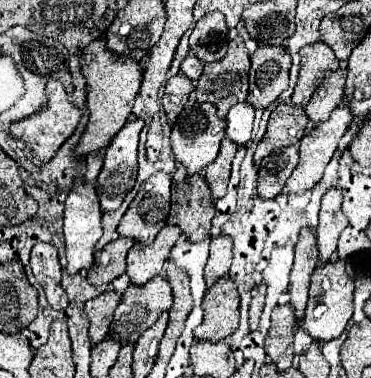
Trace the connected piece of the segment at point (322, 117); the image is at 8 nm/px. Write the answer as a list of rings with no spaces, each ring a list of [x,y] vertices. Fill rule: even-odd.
[[[340,69],[326,75],[326,79],[316,87],[312,99],[304,107],[312,127],[324,123],[330,117],[330,113],[336,109],[336,105],[340,105],[340,101],[344,99],[344,81],[346,81],[346,71]]]

